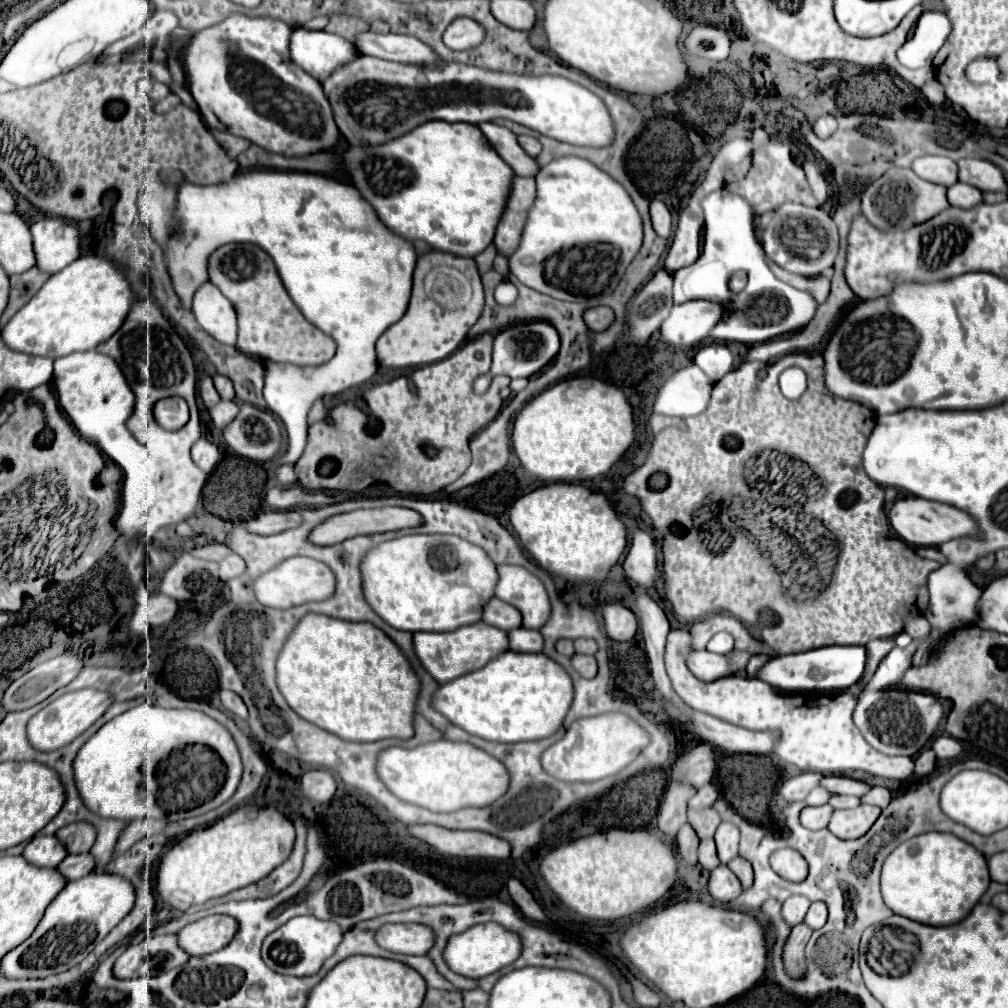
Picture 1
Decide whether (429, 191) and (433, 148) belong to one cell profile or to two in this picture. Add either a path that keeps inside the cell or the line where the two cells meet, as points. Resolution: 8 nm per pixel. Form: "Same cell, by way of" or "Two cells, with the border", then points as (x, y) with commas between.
Same cell, by way of (433, 170)

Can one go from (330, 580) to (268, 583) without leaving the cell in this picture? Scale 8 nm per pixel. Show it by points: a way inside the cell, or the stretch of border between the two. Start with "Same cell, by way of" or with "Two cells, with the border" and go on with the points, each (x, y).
Same cell, by way of (299, 583)

